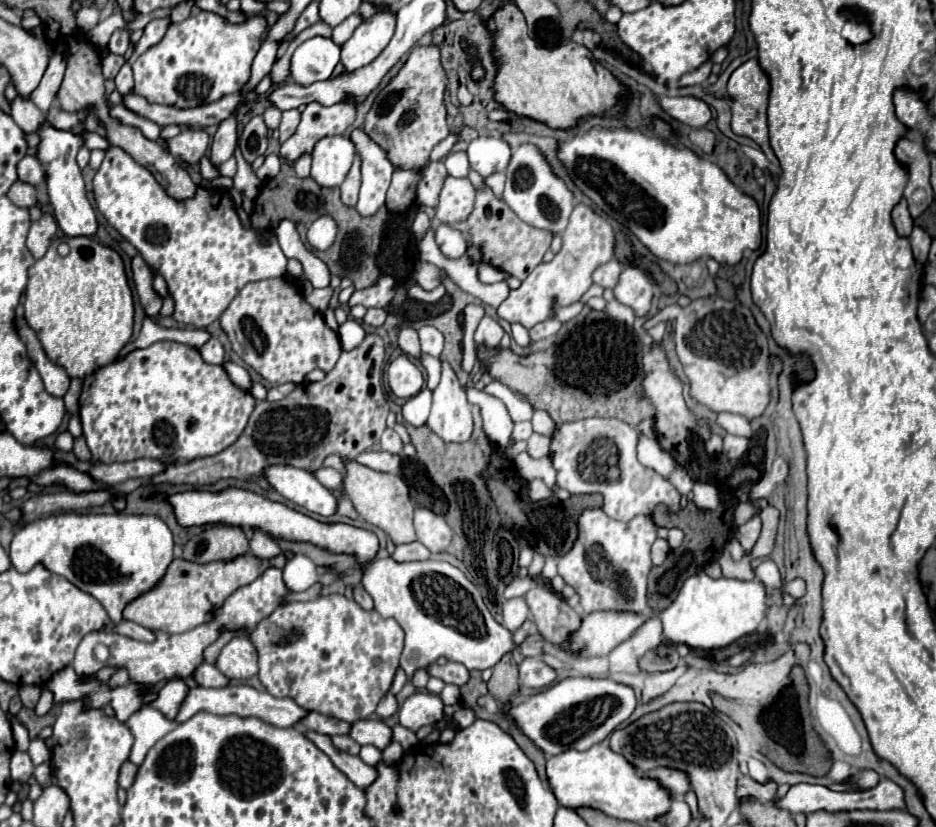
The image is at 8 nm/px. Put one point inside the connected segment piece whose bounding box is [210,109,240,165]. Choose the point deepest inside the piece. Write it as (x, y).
(224, 140)

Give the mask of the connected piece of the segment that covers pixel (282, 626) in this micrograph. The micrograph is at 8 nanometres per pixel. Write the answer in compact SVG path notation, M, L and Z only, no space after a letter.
M322 595L306 603L280 605L252 633L250 641L258 649L258 679L274 697L292 697L308 711L334 715L348 723L368 719L378 701L388 693L398 669L404 631L394 619L384 619L376 611L364 611L356 601L344 595Z

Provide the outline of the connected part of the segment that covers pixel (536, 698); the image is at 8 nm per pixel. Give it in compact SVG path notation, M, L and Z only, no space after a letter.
M568 677L548 687L542 693L524 697L510 697L510 709L506 717L518 725L518 729L534 741L534 745L546 755L558 755L566 749L590 749L594 743L606 739L612 729L622 725L636 707L636 695L630 687L612 679Z

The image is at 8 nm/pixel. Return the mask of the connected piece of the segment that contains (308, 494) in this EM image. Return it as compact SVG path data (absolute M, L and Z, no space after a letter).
M272 465L266 469L264 477L268 483L292 503L308 509L310 513L330 517L338 509L338 499L326 489L314 473L306 469L296 469L290 465Z

